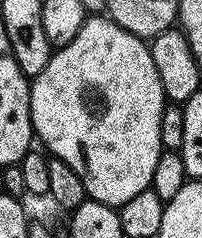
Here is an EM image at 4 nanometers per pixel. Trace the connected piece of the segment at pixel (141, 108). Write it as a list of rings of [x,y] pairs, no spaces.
[[[108,17],[86,18],[85,23],[79,29],[79,33],[75,33],[75,41],[71,41],[66,47],[56,48],[51,58],[47,61],[47,69],[43,69],[43,73],[32,76],[29,89],[29,104],[31,105],[34,136],[40,142],[41,139],[45,142],[46,148],[44,147],[44,150],[52,158],[71,165],[71,169],[75,169],[75,173],[79,173],[79,177],[83,181],[83,189],[88,198],[100,203],[106,203],[109,207],[118,208],[127,201],[131,201],[131,197],[135,197],[138,193],[150,190],[153,174],[155,173],[155,161],[159,161],[163,150],[161,138],[159,137],[159,121],[163,117],[163,109],[167,106],[167,100],[163,93],[163,85],[159,85],[159,72],[155,69],[155,61],[151,61],[149,43],[146,40],[137,35],[132,35],[131,32],[123,29],[118,23],[114,23]]]

